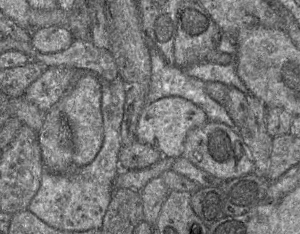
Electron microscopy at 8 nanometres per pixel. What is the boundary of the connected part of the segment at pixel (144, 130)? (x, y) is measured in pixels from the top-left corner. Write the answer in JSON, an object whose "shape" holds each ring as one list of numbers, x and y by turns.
{"shape":[[179,96,164,97,155,102,146,104,135,130,135,139,155,147,163,157,176,159,183,153,187,134,208,121,204,109]]}

